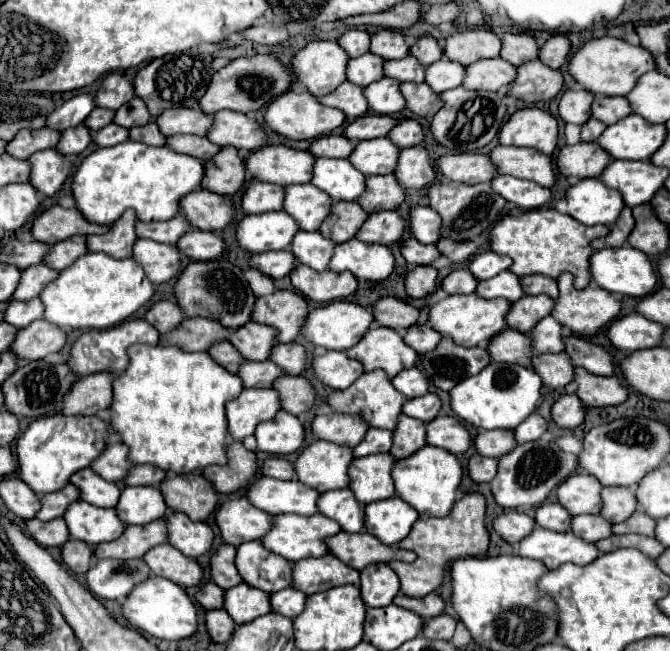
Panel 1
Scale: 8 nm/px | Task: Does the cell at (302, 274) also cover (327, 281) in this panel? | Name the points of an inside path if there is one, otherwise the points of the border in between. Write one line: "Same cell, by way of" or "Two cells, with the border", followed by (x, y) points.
Same cell, by way of (315, 275)

